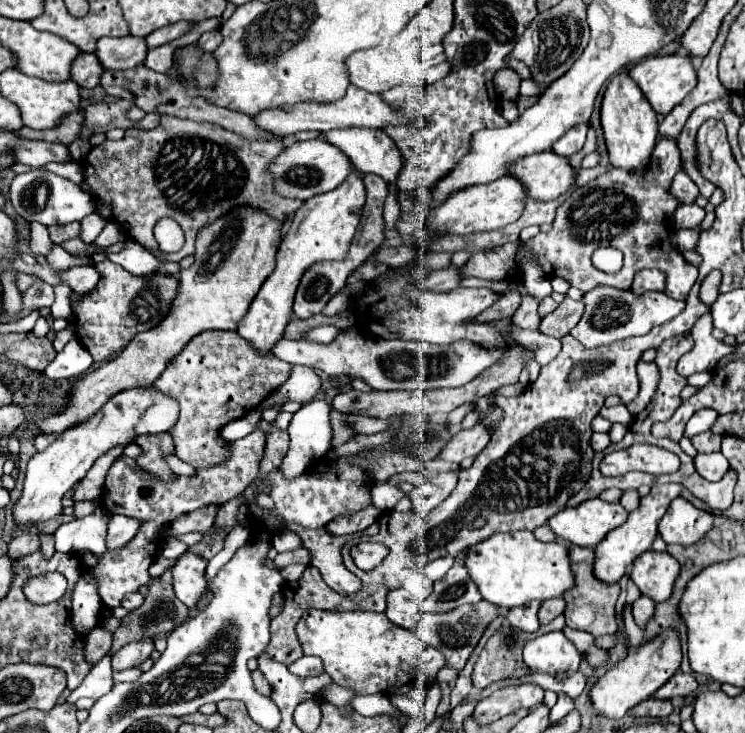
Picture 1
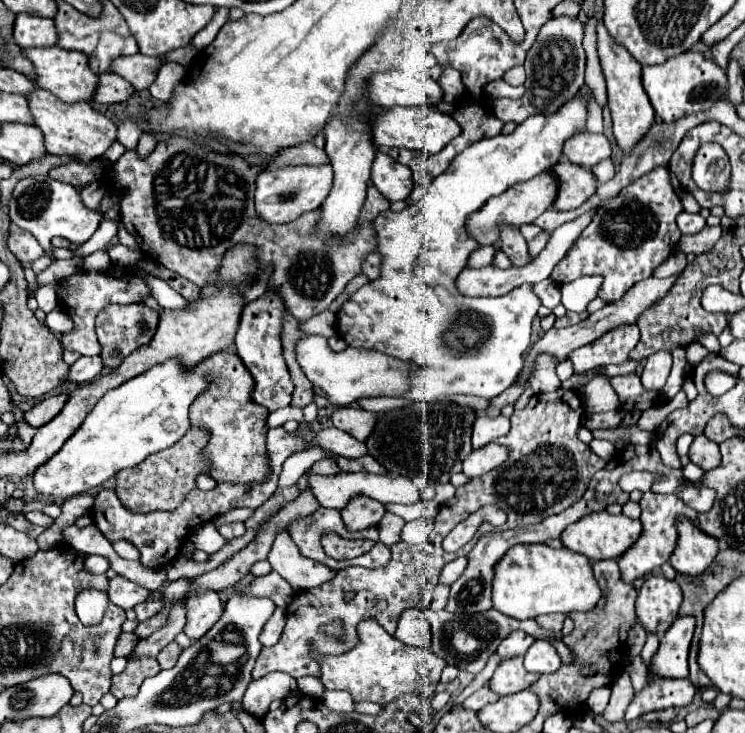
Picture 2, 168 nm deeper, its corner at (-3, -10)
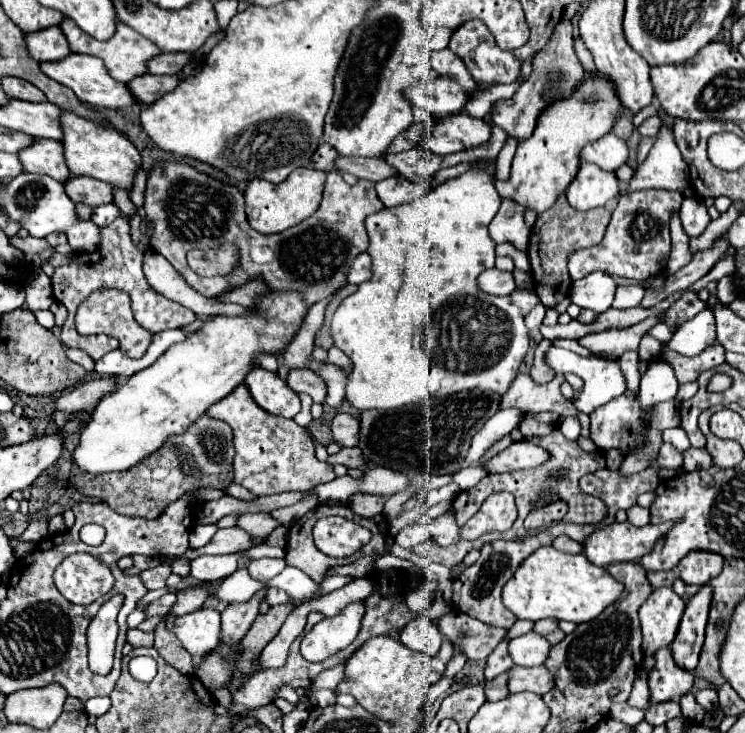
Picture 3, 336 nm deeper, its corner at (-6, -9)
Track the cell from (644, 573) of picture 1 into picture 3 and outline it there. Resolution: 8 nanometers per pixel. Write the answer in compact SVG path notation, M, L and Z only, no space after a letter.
M656 589L640 607L644 653L654 655L660 647L670 647L676 637L684 601L672 589Z

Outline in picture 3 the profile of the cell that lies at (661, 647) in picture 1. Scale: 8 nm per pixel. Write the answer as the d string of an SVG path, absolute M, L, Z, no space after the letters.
M704 585L690 601L686 603L686 611L682 615L682 623L676 635L676 641L670 645L676 663L688 671L694 671L698 665L698 657L704 645L704 629L708 623L708 611L712 601L712 587Z

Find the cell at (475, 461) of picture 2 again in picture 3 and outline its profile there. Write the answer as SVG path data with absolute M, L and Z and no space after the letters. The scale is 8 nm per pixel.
M516 441L504 453L498 453L488 465L488 471L504 473L504 471L516 471L516 469L534 469L544 465L550 459L550 453L534 443L528 441Z

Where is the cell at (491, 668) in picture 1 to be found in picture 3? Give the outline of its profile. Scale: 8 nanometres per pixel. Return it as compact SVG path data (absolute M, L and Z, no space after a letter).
M514 667L510 671L508 689L510 693L530 691L542 697L544 693L554 689L554 677L544 667Z

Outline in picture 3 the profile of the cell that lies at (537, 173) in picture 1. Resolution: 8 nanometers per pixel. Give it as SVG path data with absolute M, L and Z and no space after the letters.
M582 163L576 179L566 189L568 203L580 211L604 207L618 199L620 181L614 173L608 173L594 163Z

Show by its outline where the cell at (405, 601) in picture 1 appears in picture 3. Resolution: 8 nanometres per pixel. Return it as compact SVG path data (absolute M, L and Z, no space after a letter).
M418 617L418 619L412 619L400 631L400 641L408 649L420 651L428 657L436 657L440 651L440 645L442 645L442 635L426 617Z

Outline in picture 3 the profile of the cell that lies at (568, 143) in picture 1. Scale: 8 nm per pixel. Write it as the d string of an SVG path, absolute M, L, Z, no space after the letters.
M608 133L600 141L588 143L580 153L580 161L594 163L604 171L616 171L628 161L628 147L614 133Z

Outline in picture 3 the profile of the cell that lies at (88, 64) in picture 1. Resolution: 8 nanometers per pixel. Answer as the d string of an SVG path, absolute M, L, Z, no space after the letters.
M146 75L146 77L136 77L136 81L130 81L128 87L132 89L138 103L152 105L156 99L160 99L168 91L174 91L178 83L180 83L180 79L176 75L170 75L170 77Z

